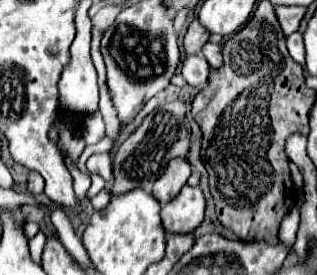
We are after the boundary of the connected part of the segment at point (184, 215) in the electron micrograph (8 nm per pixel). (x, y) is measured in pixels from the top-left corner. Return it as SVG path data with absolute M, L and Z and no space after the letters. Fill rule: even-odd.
M185 185L179 195L161 207L161 219L167 233L191 233L203 221L205 197L199 187Z

